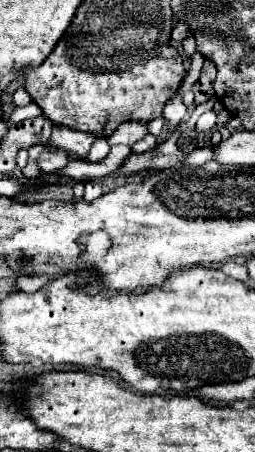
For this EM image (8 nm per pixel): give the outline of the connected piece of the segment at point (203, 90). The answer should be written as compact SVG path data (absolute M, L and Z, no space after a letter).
M205 58L205 64L201 68L201 76L199 80L193 84L193 94L195 94L195 104L203 104L205 100L209 100L211 96L215 96L215 90L213 90L213 82L215 82L215 64Z

